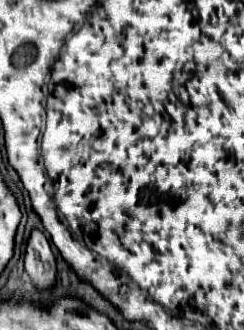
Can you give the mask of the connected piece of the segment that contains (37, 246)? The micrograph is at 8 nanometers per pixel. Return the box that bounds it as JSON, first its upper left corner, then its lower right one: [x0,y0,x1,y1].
[25,230,55,288]

